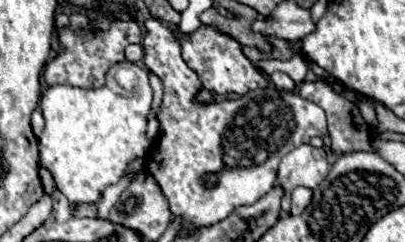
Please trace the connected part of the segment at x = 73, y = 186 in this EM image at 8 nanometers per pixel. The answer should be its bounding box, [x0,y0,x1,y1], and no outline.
[38,62,153,204]

